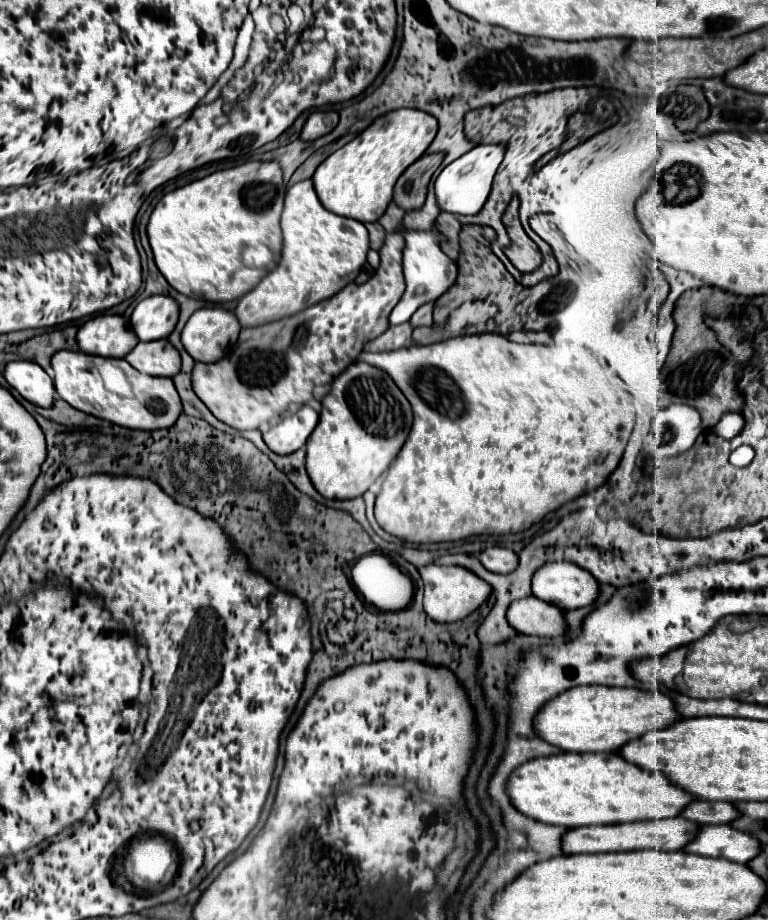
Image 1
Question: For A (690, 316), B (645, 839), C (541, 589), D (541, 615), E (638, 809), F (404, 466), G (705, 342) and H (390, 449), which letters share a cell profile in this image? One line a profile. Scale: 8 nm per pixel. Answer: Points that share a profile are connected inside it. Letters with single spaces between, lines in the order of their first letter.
A G
B
C
D
E
F
H

